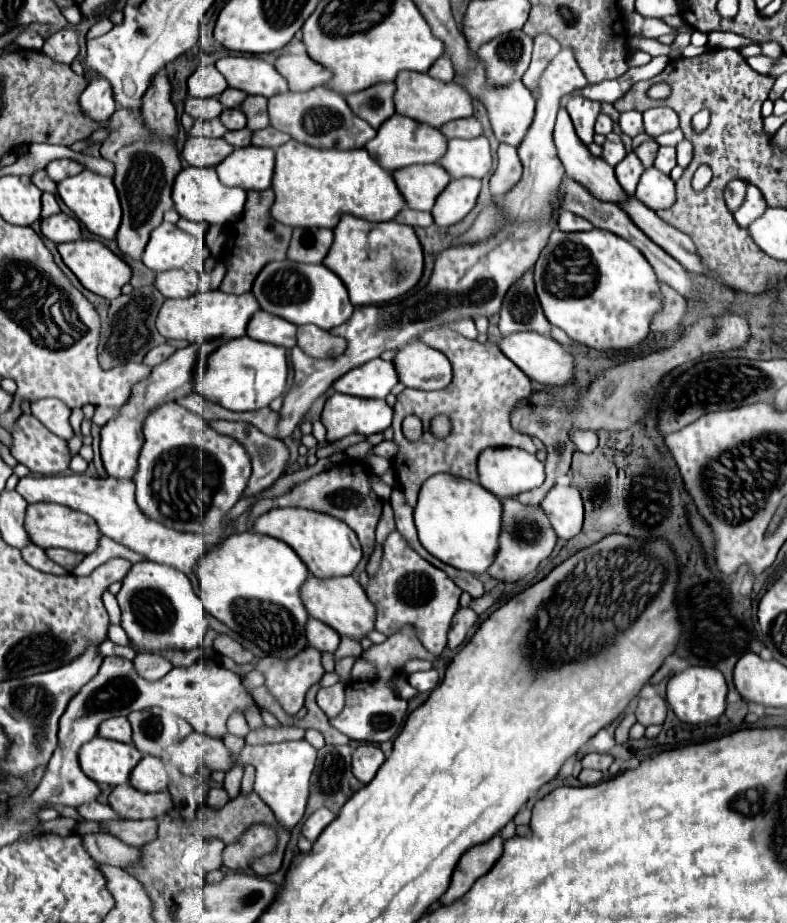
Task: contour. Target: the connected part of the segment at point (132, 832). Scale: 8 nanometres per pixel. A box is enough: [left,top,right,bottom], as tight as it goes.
[103,820,157,848]

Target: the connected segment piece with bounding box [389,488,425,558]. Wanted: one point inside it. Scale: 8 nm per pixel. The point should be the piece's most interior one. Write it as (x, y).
(403, 512)

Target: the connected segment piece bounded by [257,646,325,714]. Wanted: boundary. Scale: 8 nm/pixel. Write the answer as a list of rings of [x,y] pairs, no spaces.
[[[311,646],[301,650],[293,660],[281,660],[281,658],[267,656],[257,662],[257,670],[261,670],[261,674],[265,676],[265,686],[271,690],[271,694],[277,698],[277,702],[283,706],[283,710],[287,714],[297,714],[303,708],[307,690],[315,682],[319,682],[321,676],[325,674],[325,670],[321,666],[321,652]]]

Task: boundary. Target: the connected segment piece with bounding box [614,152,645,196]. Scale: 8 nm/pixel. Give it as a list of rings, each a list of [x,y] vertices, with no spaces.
[[[631,152],[631,154],[627,154],[617,166],[614,168],[615,175],[617,180],[619,180],[619,184],[621,184],[621,188],[629,194],[629,196],[633,196],[635,194],[635,188],[637,188],[637,182],[639,182],[639,178],[641,178],[641,174],[643,174],[643,164],[641,164],[641,160]]]

